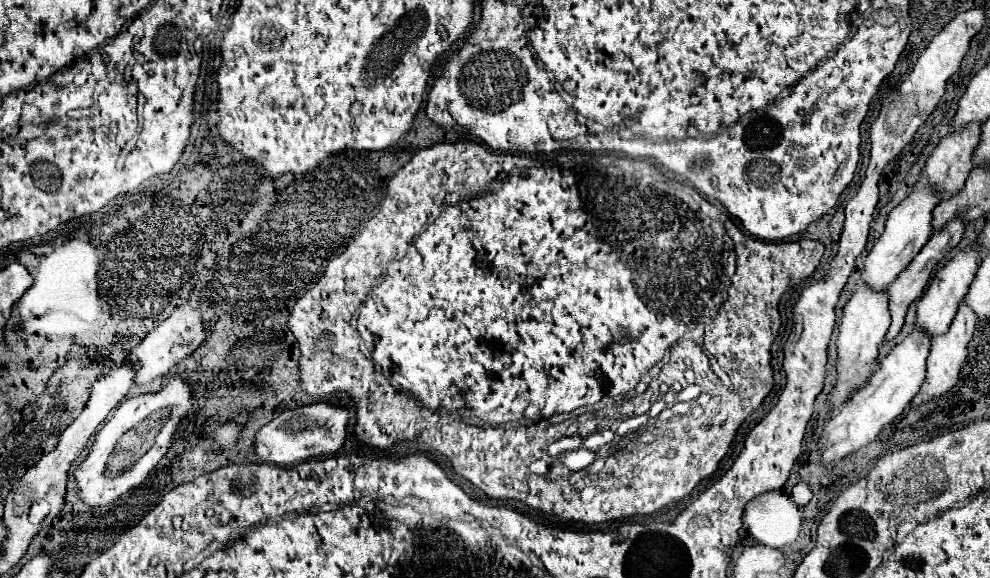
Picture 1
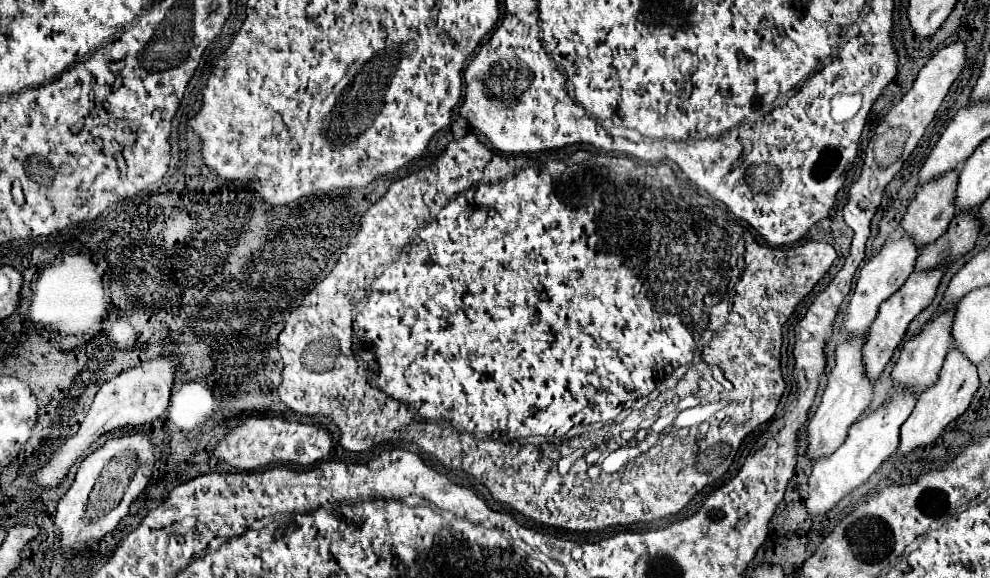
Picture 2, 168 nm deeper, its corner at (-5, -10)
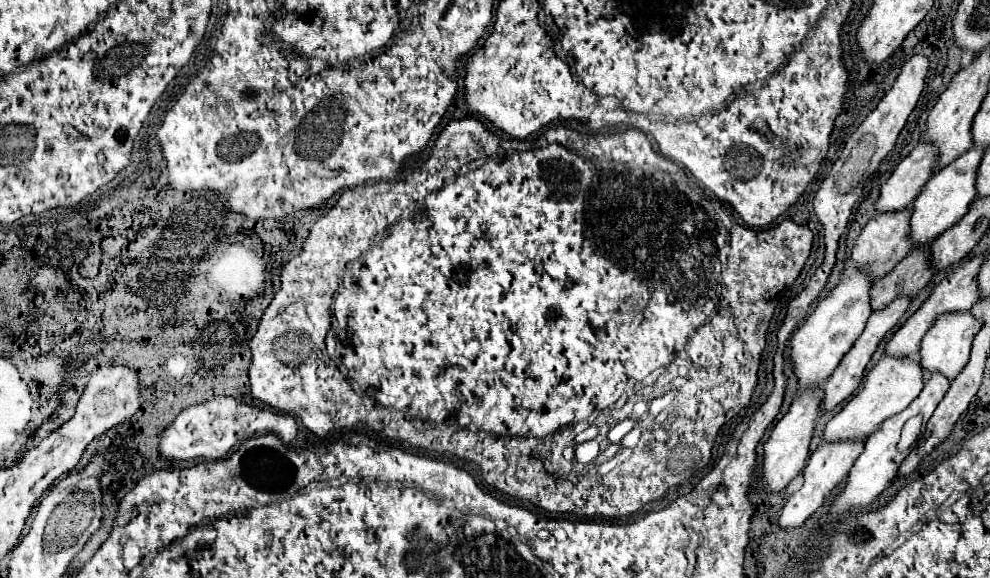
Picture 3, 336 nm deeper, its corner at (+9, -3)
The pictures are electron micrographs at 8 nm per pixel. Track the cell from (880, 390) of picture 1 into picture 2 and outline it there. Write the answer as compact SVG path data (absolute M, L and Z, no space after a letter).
M905 390L897 392L887 402L887 406L855 422L849 428L845 442L829 458L821 458L813 464L813 470L809 476L809 498L805 500L807 514L811 516L827 514L841 498L845 498L849 492L853 492L857 486L869 480L869 476L881 466L881 462L885 462L899 446L899 428L911 414L915 402L917 398L907 394Z

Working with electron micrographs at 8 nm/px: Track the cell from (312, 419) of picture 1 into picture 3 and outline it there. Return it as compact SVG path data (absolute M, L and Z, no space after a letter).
M213 397L205 403L191 405L163 431L161 453L171 459L223 459L237 443L247 441L255 435L275 433L285 445L297 437L297 423L289 415L263 411L247 403L239 403L233 397Z

